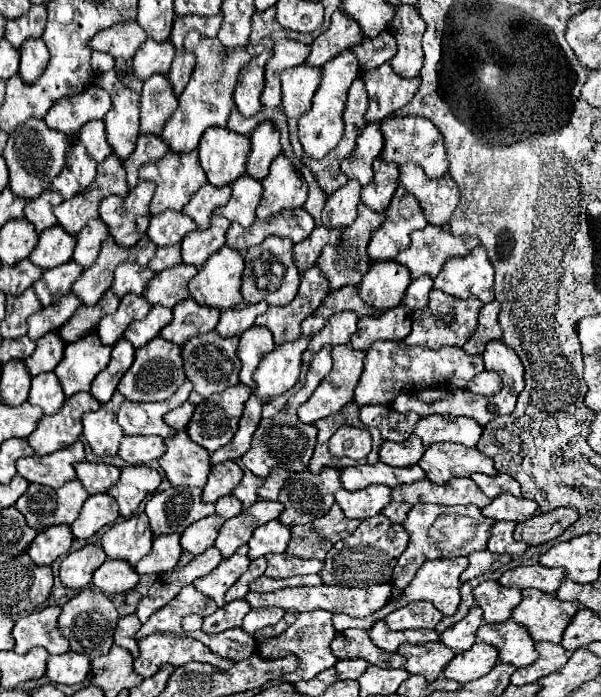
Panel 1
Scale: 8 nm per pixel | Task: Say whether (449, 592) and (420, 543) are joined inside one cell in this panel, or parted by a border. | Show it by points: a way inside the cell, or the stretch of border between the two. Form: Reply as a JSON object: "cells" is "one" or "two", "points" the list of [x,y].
{"cells":"two","points":[[402,590],[405,589],[405,587],[407,587],[409,583],[411,583],[411,581],[415,578],[417,571],[427,561],[442,558],[468,556]]}

